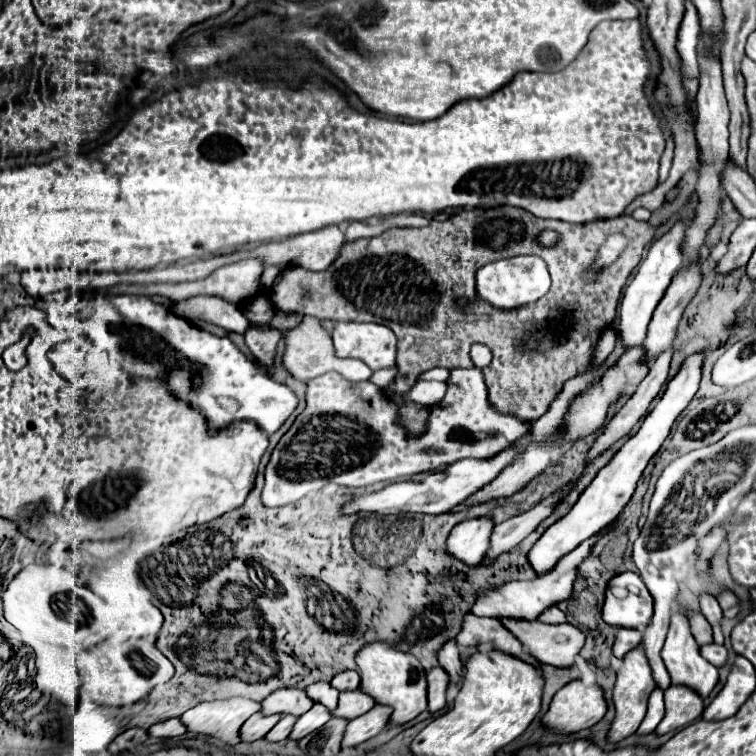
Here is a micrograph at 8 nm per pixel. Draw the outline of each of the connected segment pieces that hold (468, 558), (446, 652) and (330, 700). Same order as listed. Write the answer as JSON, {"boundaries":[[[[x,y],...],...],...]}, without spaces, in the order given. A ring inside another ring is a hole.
{"boundaries":[[[[475,518],[457,524],[447,536],[445,552],[467,566],[477,566],[489,548],[493,526],[495,524],[489,518]]],[[[453,640],[449,644],[445,644],[445,648],[441,648],[439,666],[449,674],[449,682],[459,686],[461,676],[463,676],[463,664],[461,664],[461,658],[459,658],[457,644]]],[[[315,682],[315,684],[311,684],[309,688],[305,688],[305,694],[313,702],[323,704],[329,712],[333,712],[337,708],[337,696],[339,696],[339,692],[333,690],[333,686],[327,684],[327,682]]]]}

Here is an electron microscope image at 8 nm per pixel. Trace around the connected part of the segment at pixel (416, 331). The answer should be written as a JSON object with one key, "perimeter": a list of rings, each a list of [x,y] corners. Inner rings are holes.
{"perimeter":[[[499,206],[499,208],[475,208],[475,210],[461,210],[459,214],[453,214],[449,220],[445,220],[445,222],[431,222],[431,224],[427,224],[427,226],[423,226],[423,228],[389,228],[389,230],[385,230],[381,236],[375,236],[375,238],[361,238],[361,240],[355,240],[355,242],[345,242],[343,246],[341,246],[341,252],[339,252],[339,256],[335,258],[335,262],[325,270],[325,272],[305,272],[305,270],[301,270],[301,268],[287,268],[287,270],[283,270],[281,272],[281,276],[275,280],[275,284],[273,284],[273,304],[277,306],[277,308],[281,308],[281,310],[285,310],[285,312],[297,312],[297,314],[301,314],[301,316],[313,316],[313,318],[319,318],[319,320],[335,320],[335,322],[339,322],[339,320],[343,320],[343,322],[375,322],[375,324],[383,324],[383,326],[387,326],[387,328],[391,328],[395,334],[397,334],[397,338],[399,338],[399,346],[397,346],[397,376],[393,378],[393,382],[387,386],[387,388],[383,388],[383,394],[389,398],[390,401],[393,400],[393,396],[405,396],[411,388],[413,388],[413,384],[417,382],[417,378],[425,372],[425,370],[431,370],[431,368],[435,368],[435,366],[441,366],[441,368],[449,368],[449,370],[453,370],[453,368],[473,368],[473,360],[471,360],[471,356],[469,356],[469,350],[471,350],[471,346],[473,344],[485,344],[491,352],[493,352],[493,360],[491,360],[491,364],[487,366],[487,368],[483,368],[483,376],[485,376],[485,384],[487,384],[487,388],[489,388],[489,400],[491,400],[491,404],[499,410],[499,412],[517,412],[517,416],[525,416],[529,422],[533,422],[533,420],[537,420],[537,416],[541,416],[541,412],[545,412],[545,408],[549,408],[549,404],[553,402],[553,396],[557,396],[557,392],[561,392],[561,384],[565,382],[565,380],[569,380],[569,376],[573,376],[573,372],[581,372],[581,368],[585,368],[585,360],[589,360],[589,352],[593,352],[593,344],[595,344],[595,340],[597,340],[597,336],[599,336],[599,332],[601,332],[601,326],[603,326],[603,320],[597,320],[599,324],[593,324],[593,326],[583,326],[579,332],[577,332],[577,324],[573,322],[573,324],[567,324],[567,314],[573,314],[573,312],[597,312],[597,314],[601,314],[601,312],[605,312],[605,324],[609,324],[609,320],[615,320],[615,312],[617,312],[617,302],[619,302],[619,294],[621,294],[621,288],[625,286],[625,282],[627,282],[627,278],[629,278],[629,274],[633,272],[633,268],[639,264],[639,260],[641,260],[641,254],[643,254],[643,248],[653,240],[653,236],[655,236],[655,230],[651,228],[651,224],[649,222],[639,222],[639,220],[635,220],[635,218],[631,218],[631,216],[619,216],[619,218],[613,218],[613,220],[597,220],[597,222],[593,222],[593,224],[569,224],[569,222],[561,222],[561,220],[541,220],[541,218],[537,218],[537,216],[531,216],[529,212],[525,212],[525,210],[521,210],[521,208],[513,208],[513,206]],[[543,228],[555,228],[555,232],[561,232],[561,244],[557,244],[557,248],[541,248],[539,244],[537,244],[537,232],[541,232]],[[615,232],[621,232],[621,234],[625,234],[631,242],[629,242],[629,246],[627,246],[627,250],[619,256],[619,260],[611,266],[611,268],[605,268],[603,270],[603,274],[599,274],[599,278],[597,278],[597,282],[593,282],[593,284],[587,284],[587,282],[583,282],[583,272],[585,272],[585,268],[593,262],[593,258],[595,258],[595,254],[597,254],[597,250],[599,250],[599,242],[603,240],[603,236],[609,236],[609,234],[615,234]],[[519,254],[539,254],[539,256],[543,256],[543,260],[547,262],[547,266],[549,266],[549,274],[551,274],[551,280],[553,280],[553,284],[551,284],[551,288],[549,288],[549,292],[541,298],[541,300],[537,300],[537,302],[533,302],[533,304],[525,304],[525,306],[521,306],[521,308],[513,308],[513,310],[497,310],[497,308],[493,308],[493,306],[489,306],[487,302],[483,302],[479,296],[477,296],[477,290],[475,290],[475,272],[481,268],[481,266],[485,266],[487,262],[493,262],[493,260],[501,260],[501,258],[513,258],[513,256],[519,256]],[[459,300],[467,300],[469,302],[469,310],[463,310],[463,308],[459,308]],[[541,338],[551,338],[553,340],[553,348],[551,350],[541,350]]]}

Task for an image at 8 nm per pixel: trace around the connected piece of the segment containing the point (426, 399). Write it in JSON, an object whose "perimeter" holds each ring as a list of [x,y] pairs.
{"perimeter":[[[419,380],[413,388],[413,392],[409,392],[409,396],[405,396],[405,400],[415,400],[419,404],[425,404],[425,406],[433,406],[437,402],[443,400],[447,392],[447,382],[425,382],[425,380]]]}

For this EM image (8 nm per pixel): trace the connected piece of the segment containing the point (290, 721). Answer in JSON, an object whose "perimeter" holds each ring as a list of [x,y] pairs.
{"perimeter":[[[281,716],[281,720],[271,728],[271,732],[265,736],[269,742],[281,742],[291,734],[291,728],[295,724],[295,716]]]}

